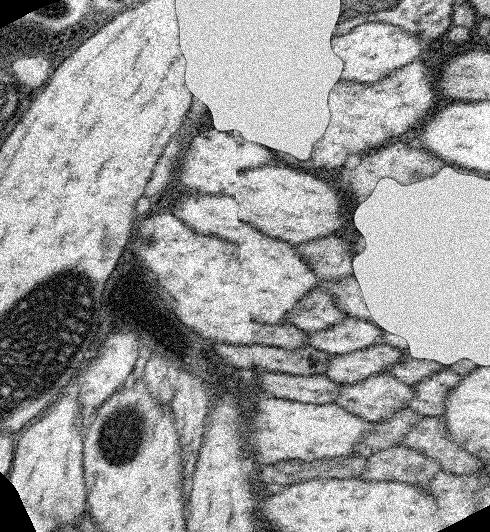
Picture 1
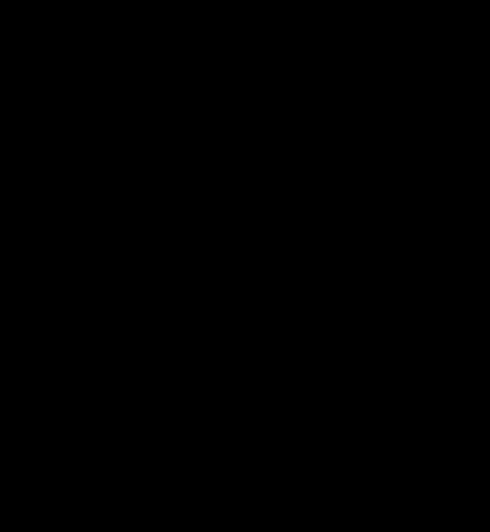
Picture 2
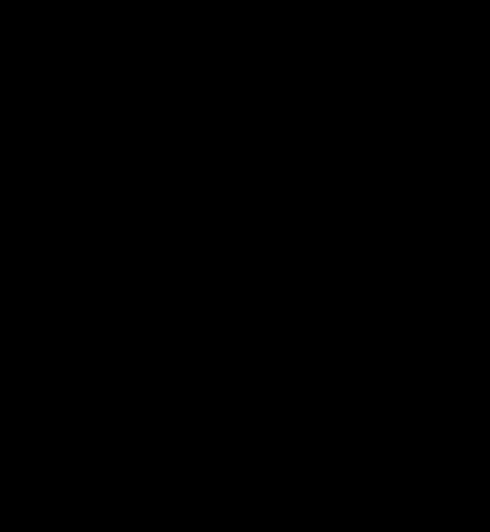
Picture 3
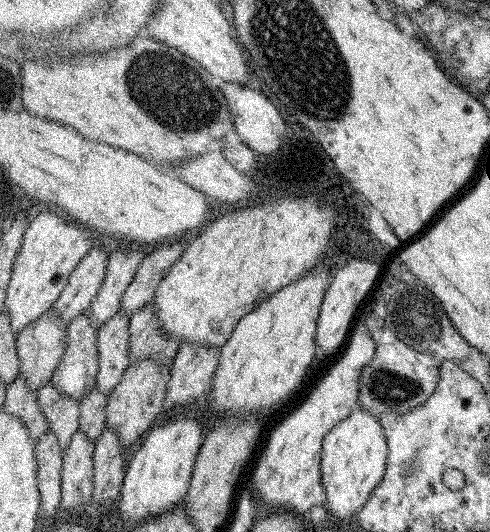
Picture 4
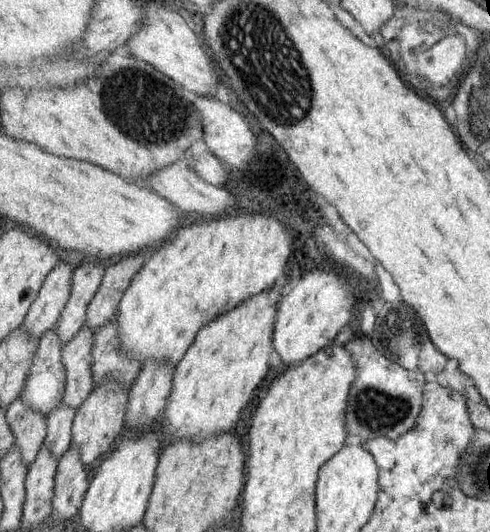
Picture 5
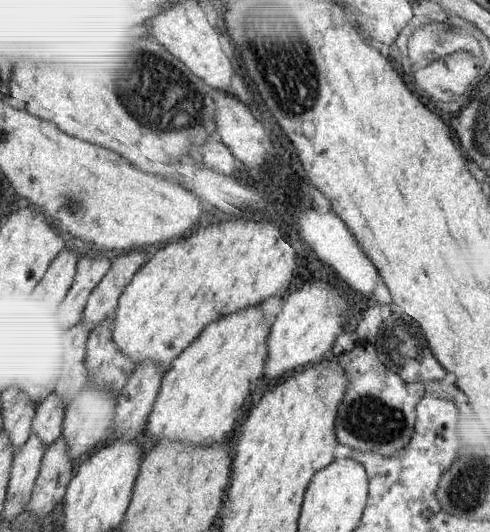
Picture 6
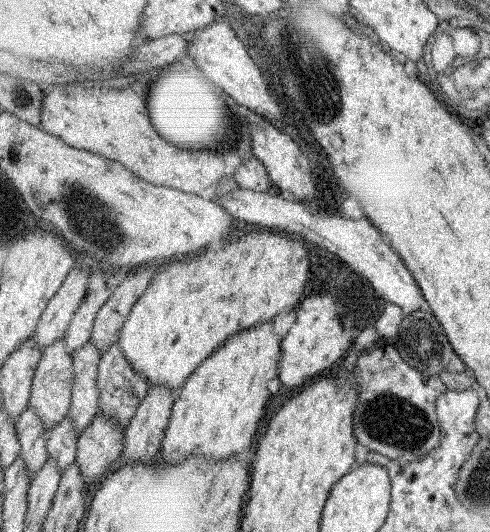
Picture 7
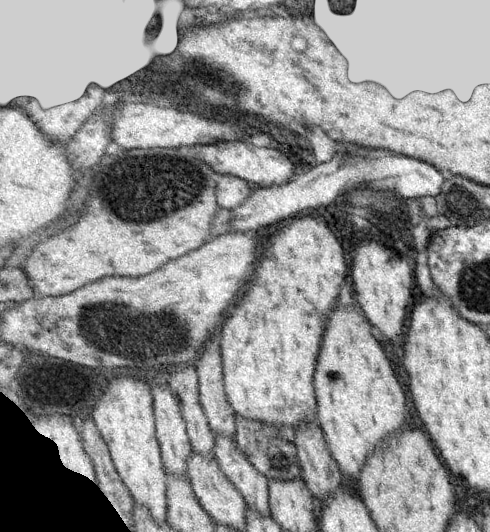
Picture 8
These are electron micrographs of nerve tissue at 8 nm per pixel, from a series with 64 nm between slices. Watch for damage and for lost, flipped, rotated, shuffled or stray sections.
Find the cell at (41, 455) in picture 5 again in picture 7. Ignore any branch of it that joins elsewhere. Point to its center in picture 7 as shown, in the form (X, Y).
(43, 490)

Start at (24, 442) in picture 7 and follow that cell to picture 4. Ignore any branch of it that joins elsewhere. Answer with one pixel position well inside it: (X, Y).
(63, 411)

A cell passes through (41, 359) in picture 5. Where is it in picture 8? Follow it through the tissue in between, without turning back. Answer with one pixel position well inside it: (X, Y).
(219, 495)

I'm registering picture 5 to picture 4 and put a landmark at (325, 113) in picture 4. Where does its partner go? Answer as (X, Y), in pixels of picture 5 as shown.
(288, 120)

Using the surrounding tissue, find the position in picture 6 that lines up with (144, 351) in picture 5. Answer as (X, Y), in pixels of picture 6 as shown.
(147, 339)

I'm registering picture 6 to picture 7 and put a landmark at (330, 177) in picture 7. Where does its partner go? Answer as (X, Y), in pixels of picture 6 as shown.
(301, 167)

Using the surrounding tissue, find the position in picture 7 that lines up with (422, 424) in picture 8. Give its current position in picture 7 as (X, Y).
(246, 480)

